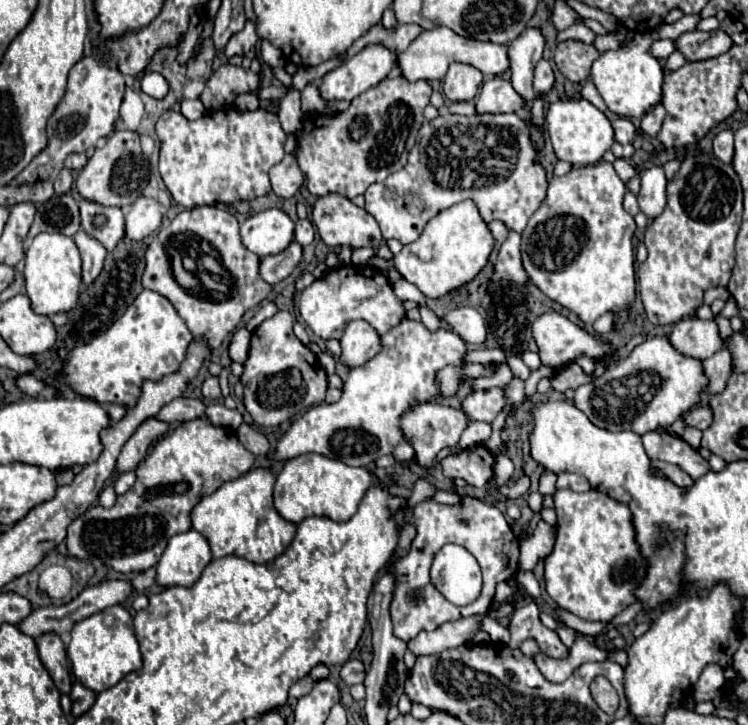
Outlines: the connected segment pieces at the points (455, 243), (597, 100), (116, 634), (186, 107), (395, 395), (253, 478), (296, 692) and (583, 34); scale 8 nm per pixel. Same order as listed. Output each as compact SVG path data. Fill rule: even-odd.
M465 201L441 211L441 215L435 215L427 223L421 239L405 245L391 261L383 261L375 255L369 265L381 269L383 273L389 267L395 267L409 283L417 285L425 297L439 299L473 281L477 273L487 265L493 245L495 241L487 229L487 223L481 219L475 203Z
M587 79L587 81L583 83L581 93L583 93L583 97L585 97L587 101L591 101L591 103L593 103L597 109L607 111L607 105L603 103L603 97L599 95L599 91L597 91L597 87L595 87L595 83L593 83L591 79Z
M113 605L107 607L79 623L73 625L71 629L71 639L67 645L67 655L71 661L71 671L75 675L75 679L95 691L101 693L113 685L117 685L127 673L141 669L141 651L139 651L139 643L135 639L135 631L133 631L133 619L129 615L127 609L123 609L121 605Z
M183 99L181 101L181 113L187 117L187 119L199 119L203 113L205 113L205 107L203 107L203 103L199 101L199 99L193 99L193 101L189 101L189 99Z
M403 319L383 337L383 349L365 365L349 371L343 395L337 403L321 403L307 409L279 437L271 461L287 461L305 453L319 453L351 467L369 467L375 459L389 455L403 439L399 417L413 405L439 395L435 373L447 365L463 365L465 343L451 331L429 333L423 323Z
M253 469L241 479L225 483L193 507L191 529L205 535L215 559L237 555L261 565L273 561L289 547L295 535L295 525L277 515L273 507L273 483L275 477L269 469Z
M307 675L291 686L289 696L299 699L303 695L310 693L314 685L315 681L309 675Z
M575 23L575 25L571 25L571 27L567 27L567 29L563 29L563 31L557 33L557 41L569 41L569 39L591 43L595 39L595 33L591 29L587 29L585 25Z

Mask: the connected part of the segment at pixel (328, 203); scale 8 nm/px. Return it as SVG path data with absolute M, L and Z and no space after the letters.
M327 193L323 197L317 197L317 201L313 205L311 221L317 227L325 245L329 245L329 247L347 245L351 249L353 247L373 247L373 249L377 249L383 241L381 231L377 227L377 221L365 209L353 205L347 197L343 197L339 193Z

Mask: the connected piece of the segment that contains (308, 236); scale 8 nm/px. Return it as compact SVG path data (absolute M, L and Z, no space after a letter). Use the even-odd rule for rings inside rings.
M297 221L295 223L295 241L301 243L301 245L309 245L313 243L313 237L315 237L315 227L311 225L311 221Z

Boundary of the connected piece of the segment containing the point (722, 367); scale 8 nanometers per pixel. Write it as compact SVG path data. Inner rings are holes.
M723 347L721 351L717 351L713 357L703 361L705 367L705 377L707 383L703 385L703 393L707 395L717 395L725 389L725 383L731 375L731 353L727 347Z

